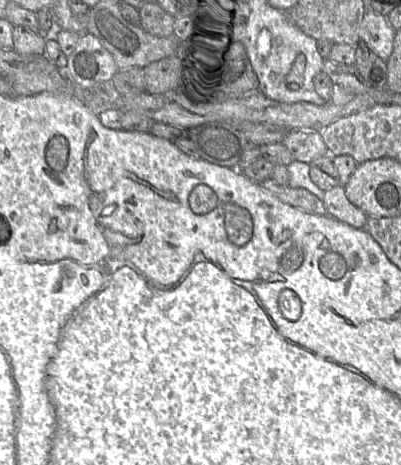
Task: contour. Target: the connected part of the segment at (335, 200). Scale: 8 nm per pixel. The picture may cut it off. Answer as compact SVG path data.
M342 185L325 191L322 202L326 207L327 214L336 220L354 228L366 227L368 216L347 199Z

